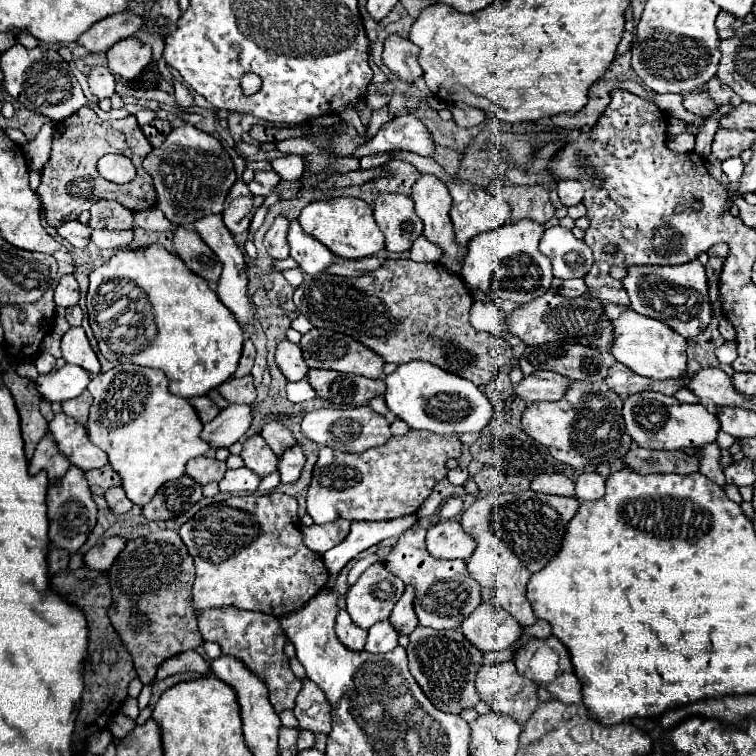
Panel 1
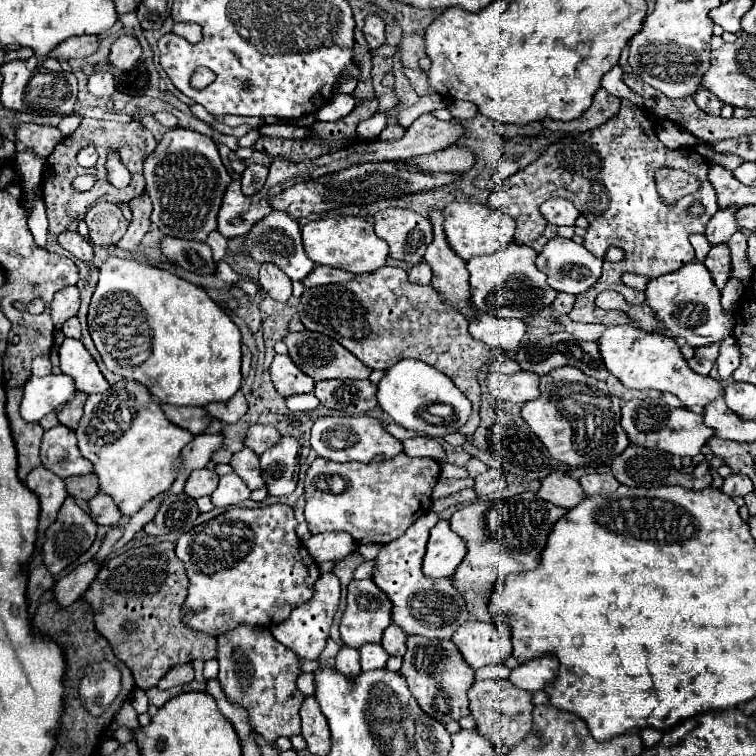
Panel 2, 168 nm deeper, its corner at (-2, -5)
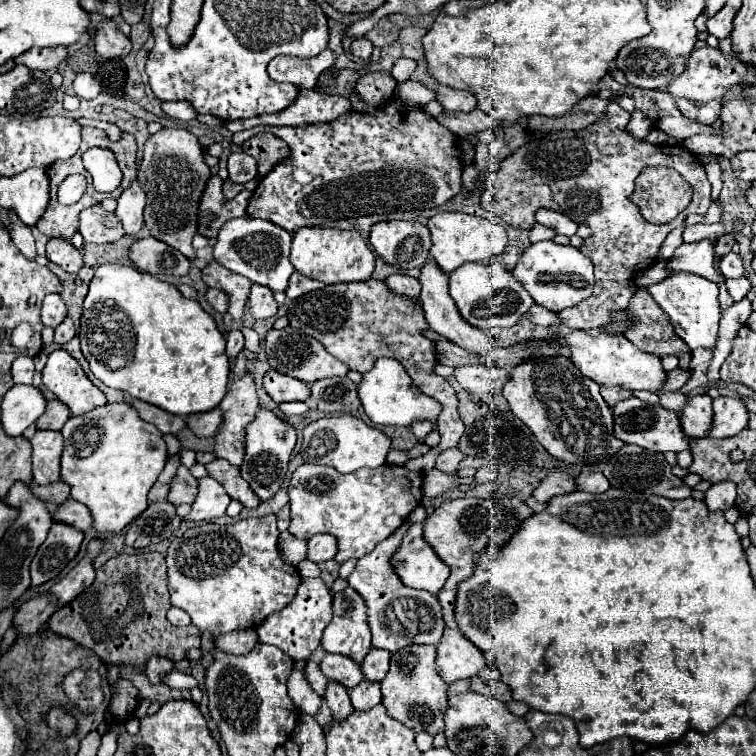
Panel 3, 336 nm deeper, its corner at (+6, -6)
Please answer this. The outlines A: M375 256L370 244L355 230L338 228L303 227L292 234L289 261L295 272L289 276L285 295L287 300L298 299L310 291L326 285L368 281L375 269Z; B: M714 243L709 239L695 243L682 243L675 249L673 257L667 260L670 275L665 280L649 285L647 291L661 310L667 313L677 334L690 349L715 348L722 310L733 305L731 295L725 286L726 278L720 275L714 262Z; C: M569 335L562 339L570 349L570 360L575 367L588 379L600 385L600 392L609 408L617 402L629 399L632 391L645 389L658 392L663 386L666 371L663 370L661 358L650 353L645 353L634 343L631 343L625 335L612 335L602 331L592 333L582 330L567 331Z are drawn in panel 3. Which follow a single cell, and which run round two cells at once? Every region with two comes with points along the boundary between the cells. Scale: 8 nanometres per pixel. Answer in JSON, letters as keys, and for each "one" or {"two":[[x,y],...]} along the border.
{"A":{"two":[[295,272],[315,278],[325,286]]},"B":{"two":[[670,274],[690,272],[713,281],[718,286],[719,306],[722,309]]},"C":{"two":[[600,386],[615,385],[631,391]]}}

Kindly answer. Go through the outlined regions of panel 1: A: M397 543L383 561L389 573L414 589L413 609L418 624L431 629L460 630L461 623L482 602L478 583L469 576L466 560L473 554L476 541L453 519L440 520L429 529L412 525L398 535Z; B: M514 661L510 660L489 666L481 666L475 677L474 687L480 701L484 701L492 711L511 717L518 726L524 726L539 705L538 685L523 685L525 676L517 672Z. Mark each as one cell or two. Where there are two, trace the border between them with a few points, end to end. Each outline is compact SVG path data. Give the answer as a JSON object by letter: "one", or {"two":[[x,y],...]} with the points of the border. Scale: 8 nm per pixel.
{"A":{"two":[[426,531],[425,548],[432,556],[437,559],[465,560]]},"B":"one"}

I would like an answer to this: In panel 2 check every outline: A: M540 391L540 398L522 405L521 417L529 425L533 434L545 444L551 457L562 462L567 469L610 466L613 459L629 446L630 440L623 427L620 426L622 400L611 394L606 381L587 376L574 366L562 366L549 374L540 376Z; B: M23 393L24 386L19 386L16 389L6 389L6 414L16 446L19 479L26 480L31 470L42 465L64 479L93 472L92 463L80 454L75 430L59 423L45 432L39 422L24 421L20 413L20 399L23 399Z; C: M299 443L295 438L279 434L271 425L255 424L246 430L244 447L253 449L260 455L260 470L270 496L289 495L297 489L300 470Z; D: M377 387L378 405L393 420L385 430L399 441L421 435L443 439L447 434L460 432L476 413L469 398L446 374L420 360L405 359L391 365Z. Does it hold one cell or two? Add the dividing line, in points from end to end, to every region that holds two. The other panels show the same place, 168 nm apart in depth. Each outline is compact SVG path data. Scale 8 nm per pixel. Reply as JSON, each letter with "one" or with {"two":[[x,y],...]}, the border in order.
{"A":"one","B":{"two":[[44,431],[39,446],[39,457],[42,464]]},"C":{"two":[[282,435],[274,445],[259,454]]},"D":{"two":[[393,421],[402,427],[419,431],[422,434]]}}

